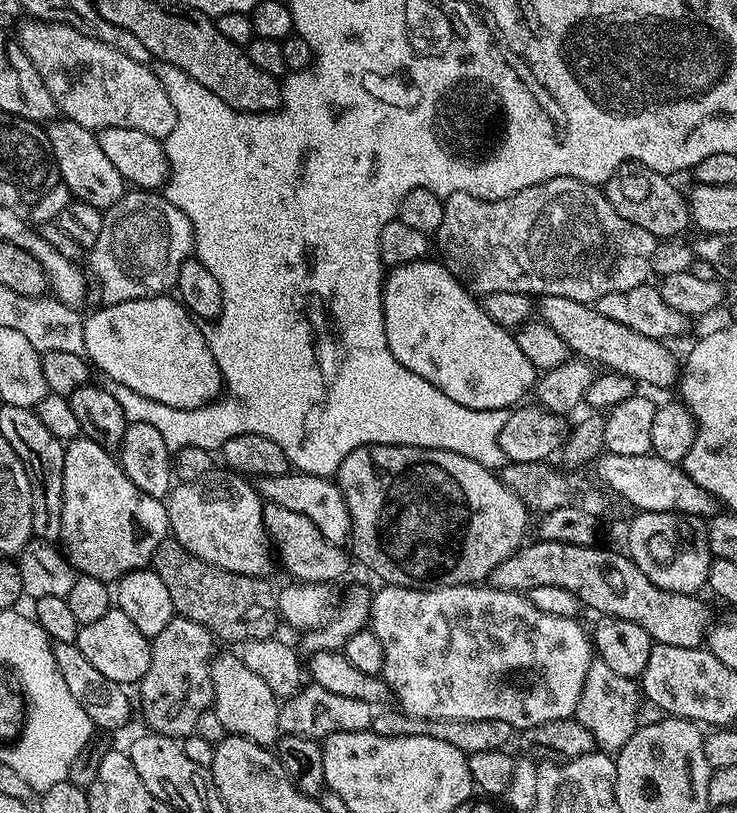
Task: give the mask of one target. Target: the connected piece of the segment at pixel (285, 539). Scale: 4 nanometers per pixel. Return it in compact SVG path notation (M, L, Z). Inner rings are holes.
M265 503L264 529L272 541L275 559L284 563L284 568L293 576L293 581L332 586L336 584L335 580L340 580L347 574L349 553L341 545L327 541L314 522L302 514Z

